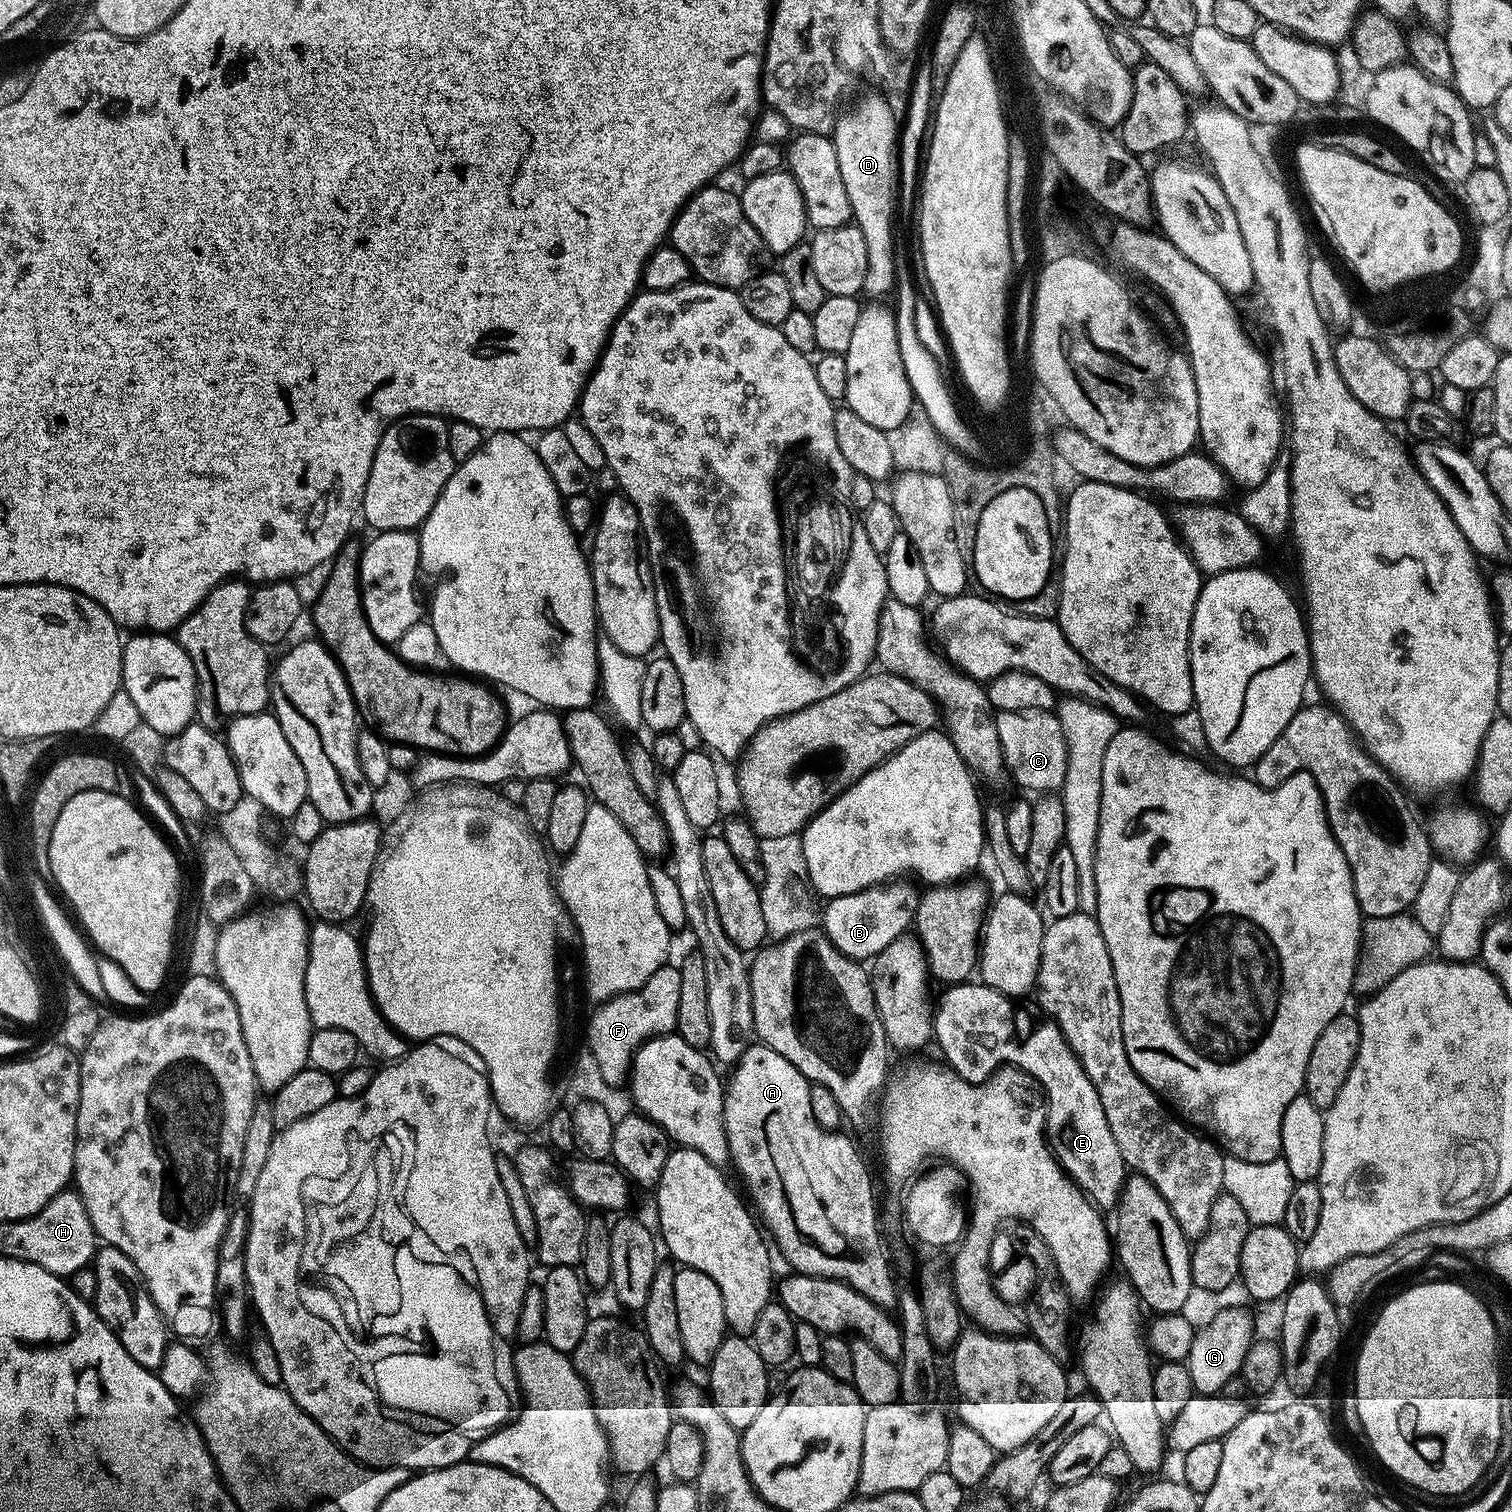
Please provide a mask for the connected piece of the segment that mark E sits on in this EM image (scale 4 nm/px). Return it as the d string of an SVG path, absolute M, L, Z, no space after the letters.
M965 982L947 987L939 1000L937 998L935 1001L933 1009L933 1037L936 1046L939 1046L946 1056L945 1061L949 1067L962 1079L972 1084L983 1084L1003 1066L1022 1069L1034 1077L1046 1101L1048 1109L1046 1135L1048 1147L1055 1154L1056 1161L1097 1208L1115 1209L1120 1203L1120 1190L1126 1179L1126 1165L1118 1150L1118 1142L1114 1142L1114 1134L1110 1134L1110 1122L1106 1122L1106 1114L1102 1110L1098 1090L1094 1090L1086 1070L1082 1070L1076 1055L1064 1041L1058 1025L1049 1019L1037 1023L1030 1009L1022 1006L1015 1010L1013 1004L1015 1003L1000 991L979 982Z

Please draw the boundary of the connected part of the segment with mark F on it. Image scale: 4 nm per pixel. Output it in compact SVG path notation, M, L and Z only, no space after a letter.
M665 966L650 974L646 983L633 992L611 996L595 1005L596 1013L588 1020L586 1048L593 1052L609 1086L619 1089L629 1079L632 1060L646 1041L671 1033L678 1018L678 993L682 978L676 966Z

